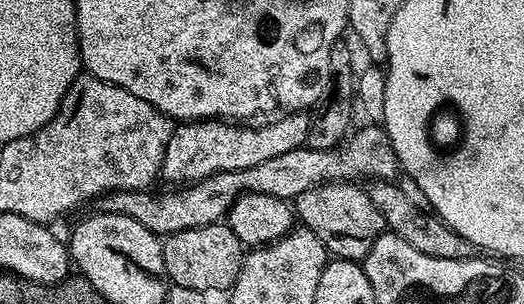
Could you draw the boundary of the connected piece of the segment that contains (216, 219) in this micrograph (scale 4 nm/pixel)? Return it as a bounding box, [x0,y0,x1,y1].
[104,126,399,237]

